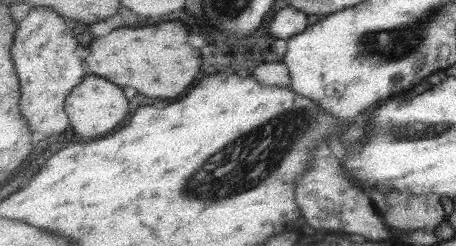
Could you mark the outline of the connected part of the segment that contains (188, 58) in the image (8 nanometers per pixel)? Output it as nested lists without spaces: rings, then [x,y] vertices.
[[[182,21],[160,23],[156,27],[144,29],[116,29],[106,37],[98,37],[90,47],[90,57],[86,63],[90,71],[118,83],[120,87],[138,87],[140,93],[148,97],[178,97],[196,79],[202,69],[202,55],[196,47],[188,43],[190,29]]]

